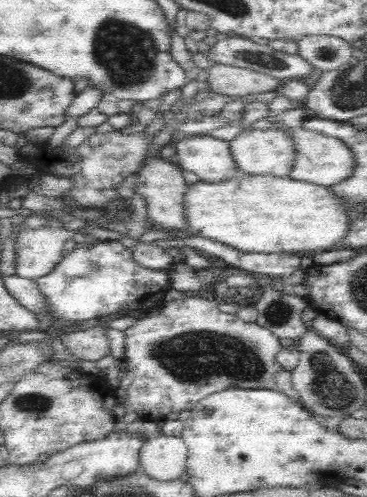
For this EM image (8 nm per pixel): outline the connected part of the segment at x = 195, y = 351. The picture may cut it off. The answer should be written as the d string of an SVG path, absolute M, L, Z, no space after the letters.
M186 297L163 305L164 309L153 317L142 317L125 331L125 376L120 388L124 389L125 404L138 414L138 420L157 422L168 413L192 411L200 399L225 389L272 389L299 401L292 387L291 371L282 368L276 357L283 349L280 341L268 329L257 323L245 323L236 314L220 313L215 300Z

